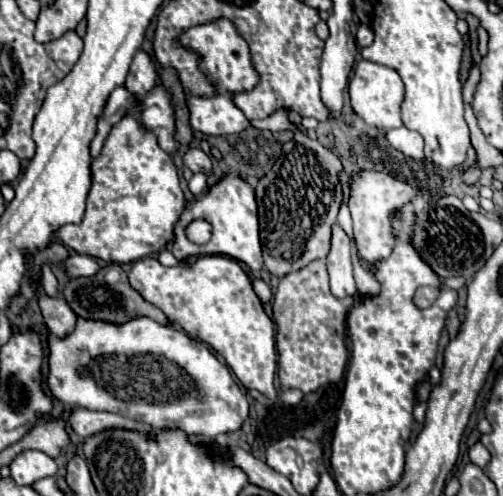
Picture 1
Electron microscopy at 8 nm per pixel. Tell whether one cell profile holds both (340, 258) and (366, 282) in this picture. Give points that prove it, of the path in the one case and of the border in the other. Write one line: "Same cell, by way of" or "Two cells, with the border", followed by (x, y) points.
Two cells, with the border (351, 241), (354, 278), (358, 287), (358, 296)

